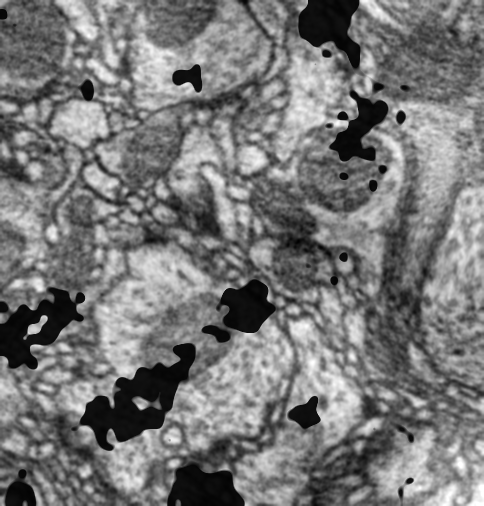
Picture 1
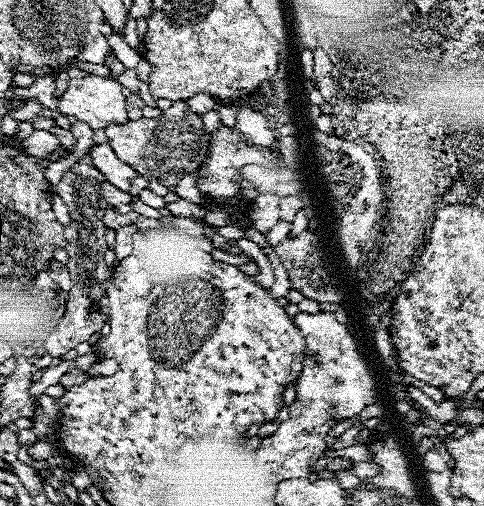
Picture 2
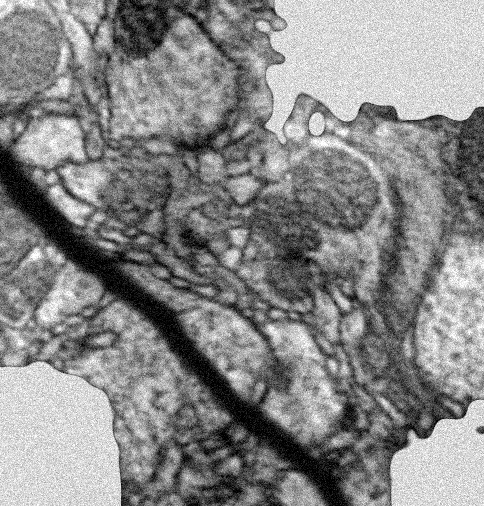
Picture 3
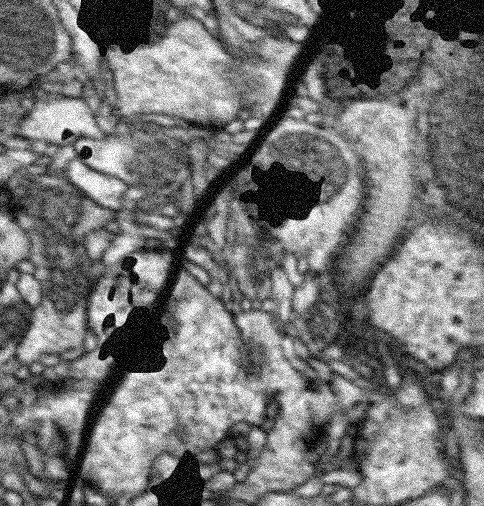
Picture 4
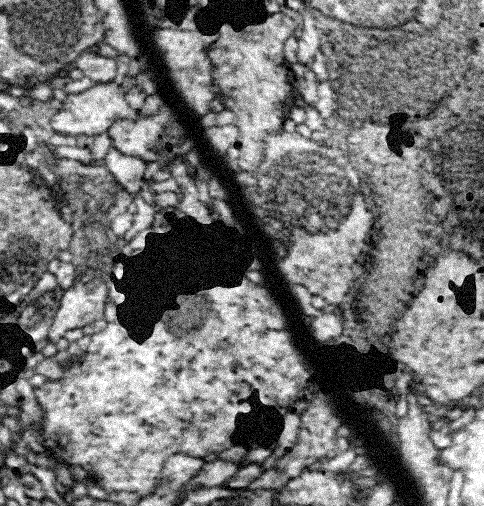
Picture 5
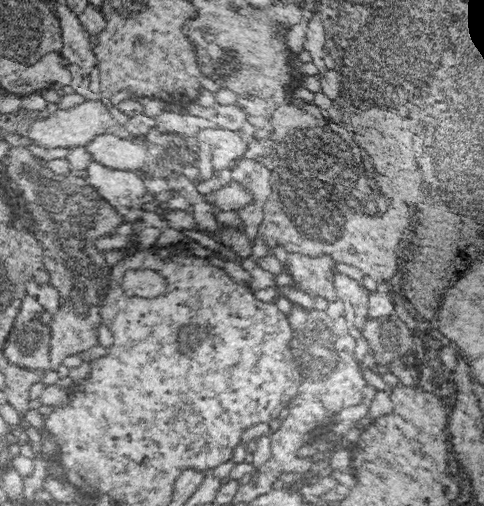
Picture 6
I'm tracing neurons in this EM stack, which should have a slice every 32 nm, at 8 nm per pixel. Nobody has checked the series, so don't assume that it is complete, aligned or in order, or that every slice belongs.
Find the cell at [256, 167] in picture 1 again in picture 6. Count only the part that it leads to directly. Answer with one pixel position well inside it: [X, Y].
[229, 143]

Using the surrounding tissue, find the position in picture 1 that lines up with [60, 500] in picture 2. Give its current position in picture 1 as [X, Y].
[69, 496]

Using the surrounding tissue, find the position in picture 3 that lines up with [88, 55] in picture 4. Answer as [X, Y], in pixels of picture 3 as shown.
[87, 68]

